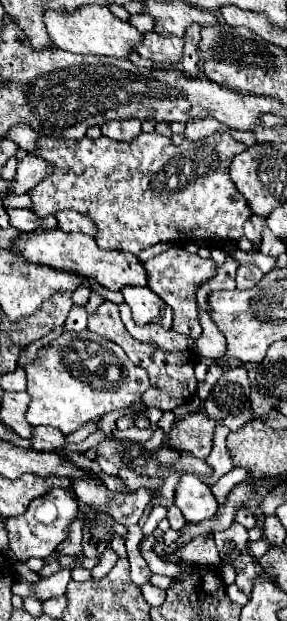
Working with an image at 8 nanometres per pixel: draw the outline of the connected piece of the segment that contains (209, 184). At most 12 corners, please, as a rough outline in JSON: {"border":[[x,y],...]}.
{"border":[[38,130],[32,212],[96,244],[238,240],[230,134],[130,142]]}

